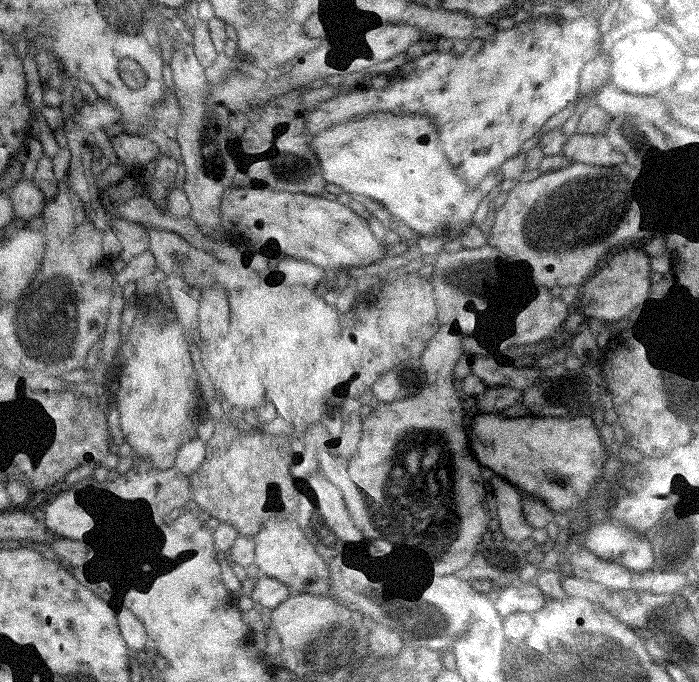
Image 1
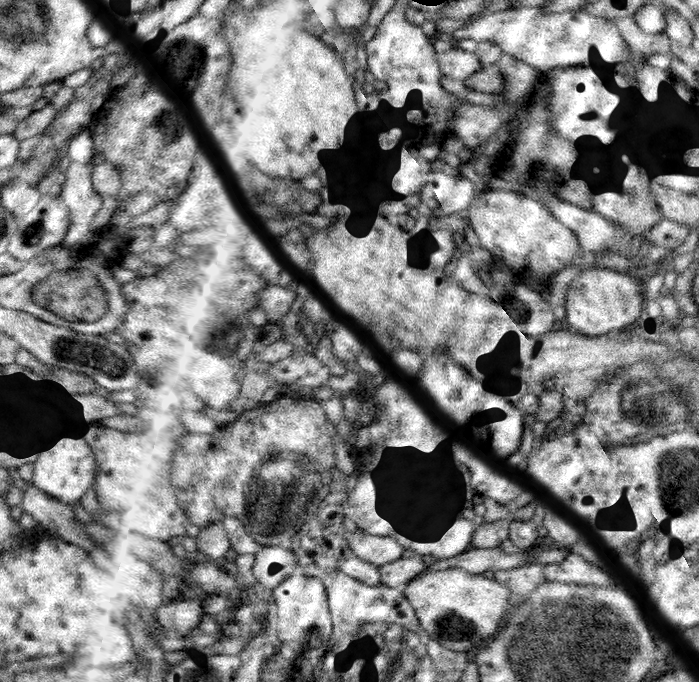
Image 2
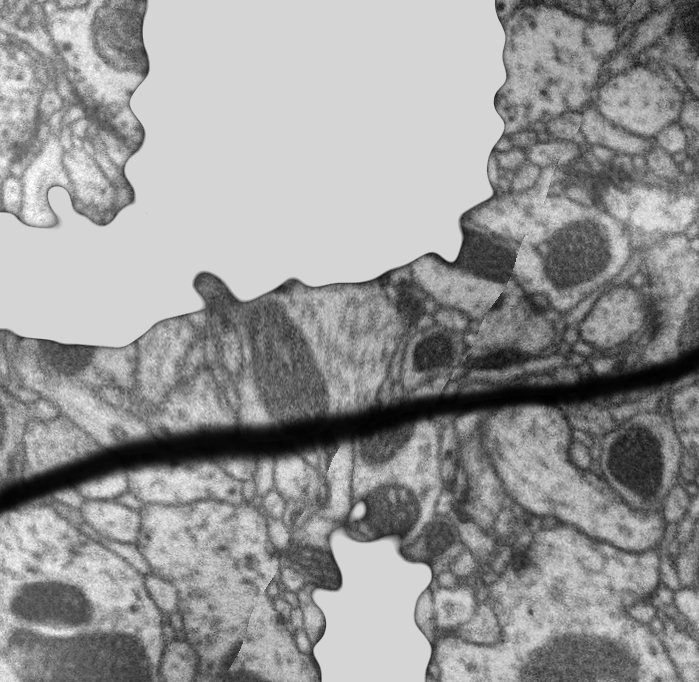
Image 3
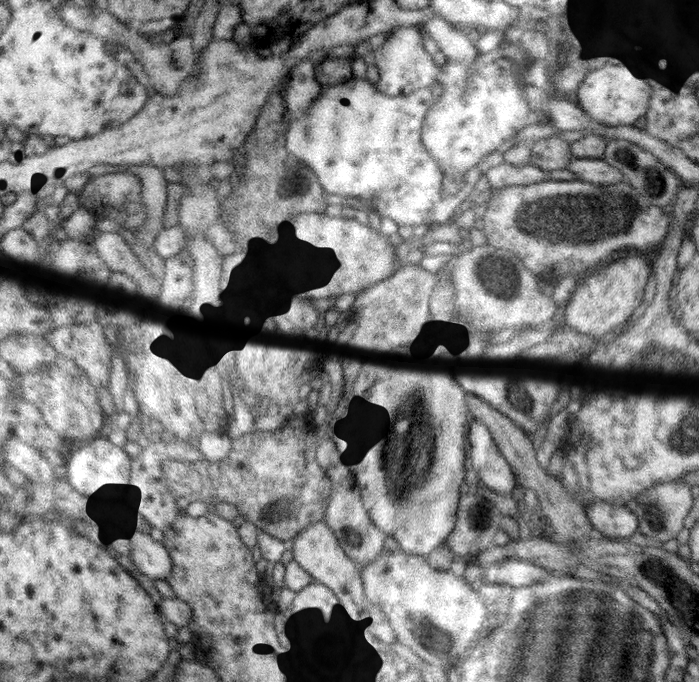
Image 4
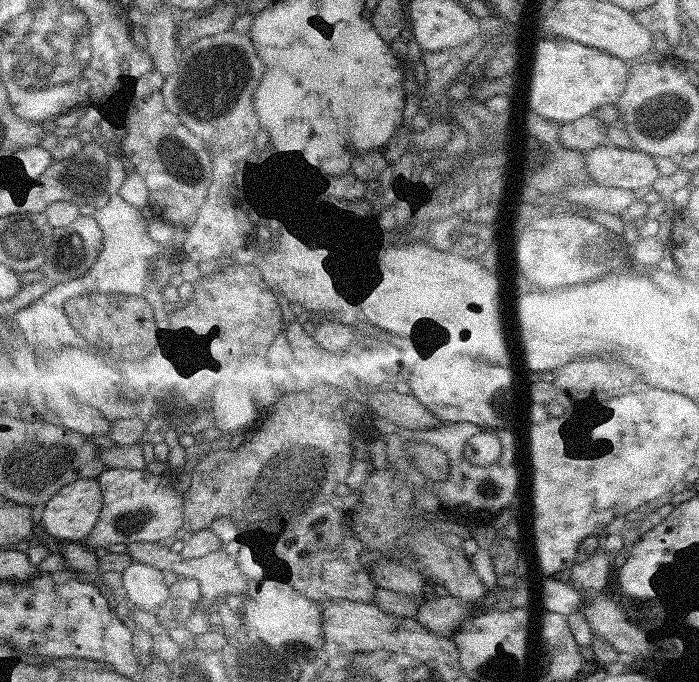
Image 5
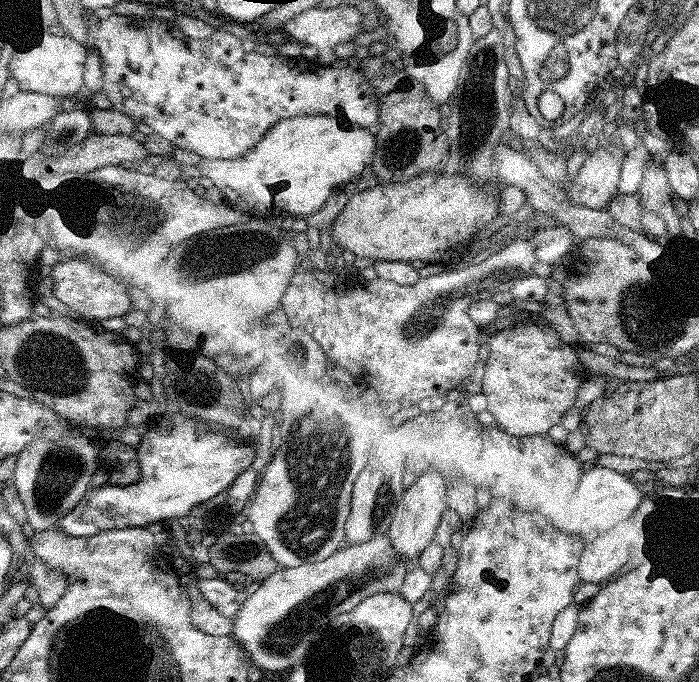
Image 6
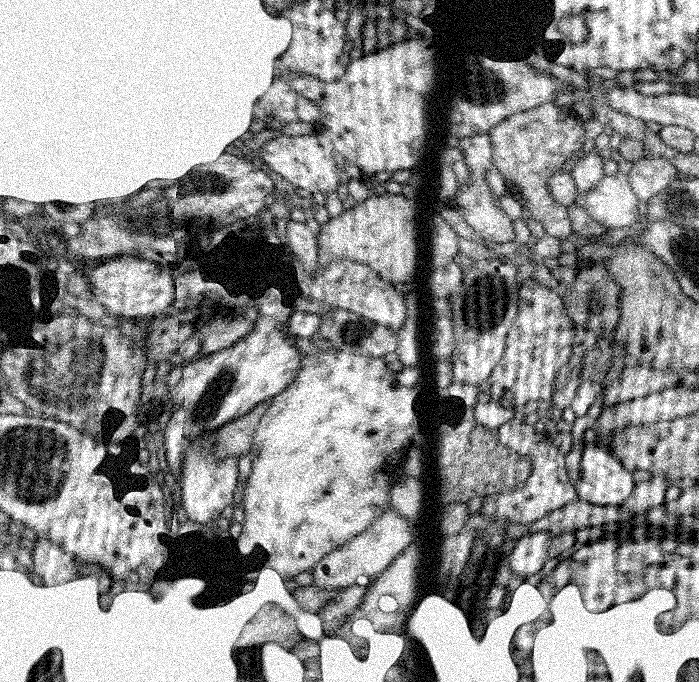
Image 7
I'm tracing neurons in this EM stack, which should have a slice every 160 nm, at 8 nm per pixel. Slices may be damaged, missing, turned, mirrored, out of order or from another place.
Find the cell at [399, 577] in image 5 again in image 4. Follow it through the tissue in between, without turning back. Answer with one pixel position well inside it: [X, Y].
[359, 540]

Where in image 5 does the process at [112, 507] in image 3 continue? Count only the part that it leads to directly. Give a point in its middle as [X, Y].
[146, 586]

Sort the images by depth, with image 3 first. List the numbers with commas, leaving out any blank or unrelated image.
3, 6, 1, 4, 7, 2, 5

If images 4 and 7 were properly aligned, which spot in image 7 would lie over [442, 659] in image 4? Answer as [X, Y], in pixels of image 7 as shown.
[249, 676]

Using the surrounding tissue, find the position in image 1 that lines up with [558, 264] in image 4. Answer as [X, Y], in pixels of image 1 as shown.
[560, 260]

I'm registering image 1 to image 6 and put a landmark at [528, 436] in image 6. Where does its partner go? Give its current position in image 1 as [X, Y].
[159, 467]

